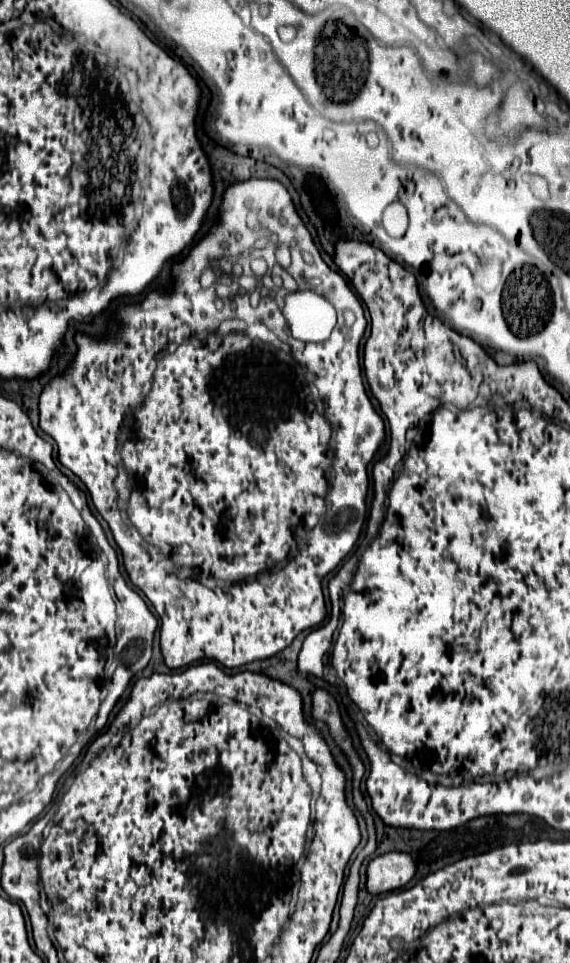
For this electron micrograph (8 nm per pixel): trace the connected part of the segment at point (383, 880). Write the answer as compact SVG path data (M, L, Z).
M385 853L375 857L367 867L367 891L373 895L389 893L411 881L415 861L407 853Z

